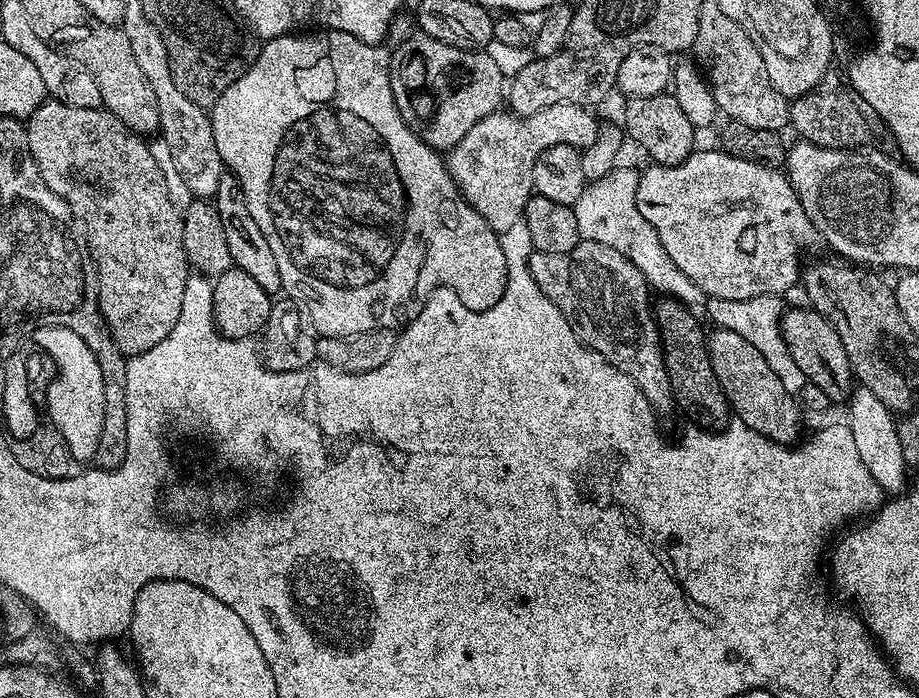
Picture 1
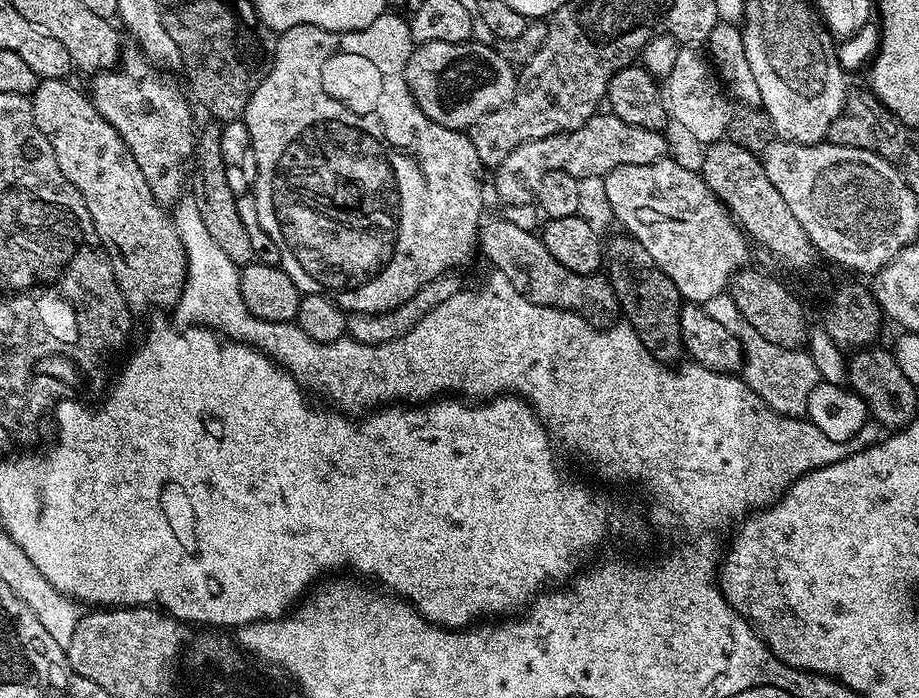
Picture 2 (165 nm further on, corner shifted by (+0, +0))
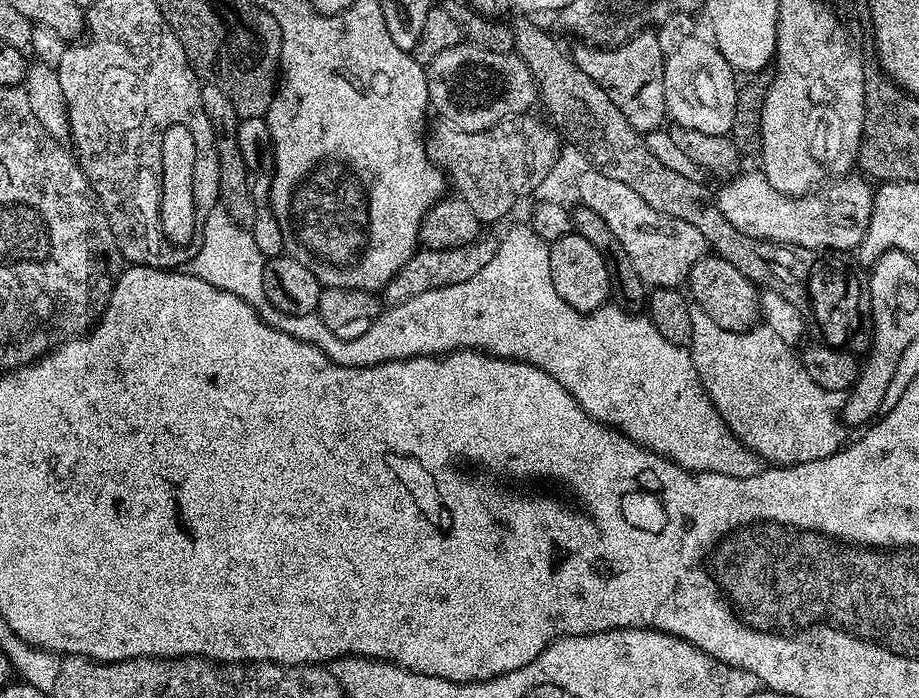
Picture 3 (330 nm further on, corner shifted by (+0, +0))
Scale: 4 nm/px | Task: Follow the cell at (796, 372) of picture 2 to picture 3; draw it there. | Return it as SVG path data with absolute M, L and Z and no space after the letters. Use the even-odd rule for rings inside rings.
M693 307L691 313L692 364L700 375L700 383L712 400L717 414L741 440L745 449L755 452L761 461L771 462L776 466L814 462L818 458L826 458L840 451L846 440L845 425L838 419L841 397L815 384L804 369L801 357L797 353L795 356L792 353L795 351L786 342L782 342L782 338L778 338L774 330L767 326L757 326L749 328L747 332L728 332L712 321L712 317L702 309Z

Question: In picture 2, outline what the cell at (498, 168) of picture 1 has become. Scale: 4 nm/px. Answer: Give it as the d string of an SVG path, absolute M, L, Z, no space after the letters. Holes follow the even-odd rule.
M597 114L591 116L586 124L573 132L560 132L556 136L538 138L534 142L526 142L518 146L502 163L495 165L496 172L496 192L508 204L528 204L536 200L538 186L542 186L542 178L551 172L565 172L575 176L577 180L587 181L587 176L597 176L603 178L609 172L614 171L618 166L646 166L659 160L665 159L669 155L668 140L664 137L663 131L655 132L646 130L642 126L634 126L630 122L622 122L622 118L611 114Z

